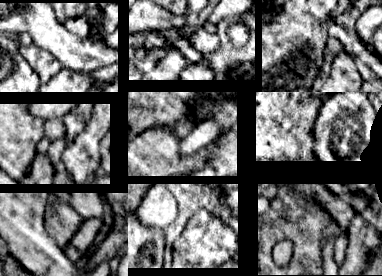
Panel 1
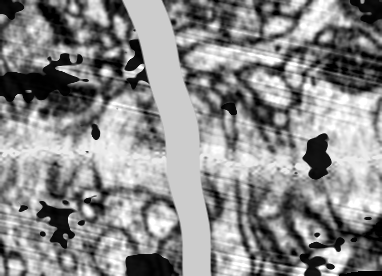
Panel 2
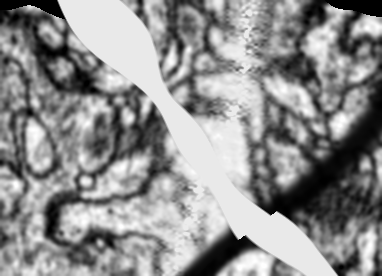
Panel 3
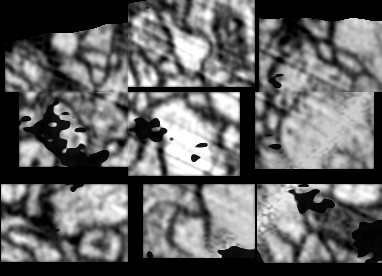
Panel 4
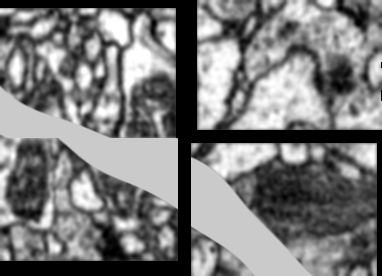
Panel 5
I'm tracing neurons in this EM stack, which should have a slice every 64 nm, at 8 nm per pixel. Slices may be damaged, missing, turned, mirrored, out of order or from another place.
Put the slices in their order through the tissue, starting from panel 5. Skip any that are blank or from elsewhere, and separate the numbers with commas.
5, 4, 3, 2, 1

